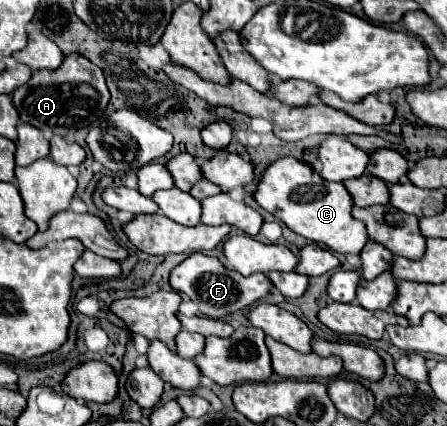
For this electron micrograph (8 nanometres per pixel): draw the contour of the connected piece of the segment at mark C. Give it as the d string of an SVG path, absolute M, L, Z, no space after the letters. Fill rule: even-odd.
M284 156L274 160L264 172L254 190L254 200L260 208L282 220L292 232L322 244L340 254L358 254L368 242L366 226L352 218L352 198L340 182L326 182L318 178L308 164Z

